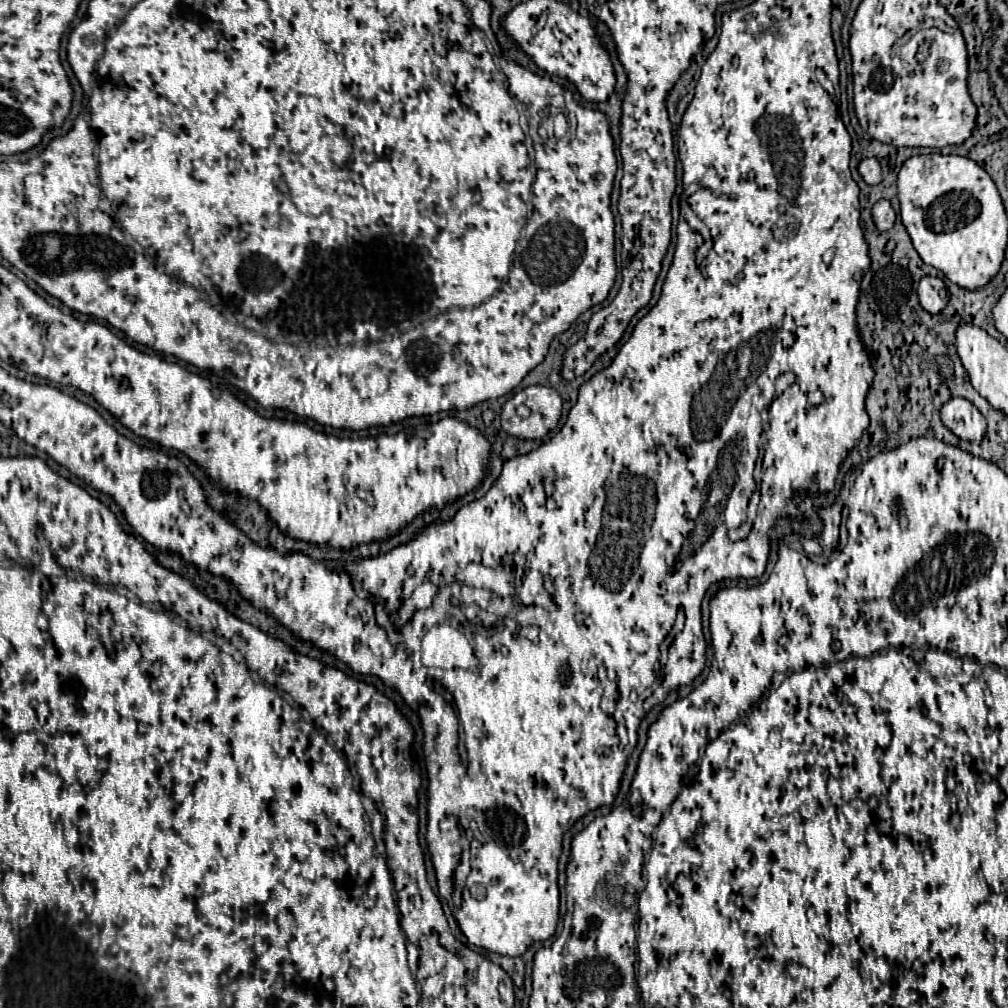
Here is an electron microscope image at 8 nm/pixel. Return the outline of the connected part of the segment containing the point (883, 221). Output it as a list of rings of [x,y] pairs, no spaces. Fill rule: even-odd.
[[[878,200],[872,208],[872,218],[878,230],[890,230],[890,226],[894,226],[896,220],[892,204],[888,200]]]

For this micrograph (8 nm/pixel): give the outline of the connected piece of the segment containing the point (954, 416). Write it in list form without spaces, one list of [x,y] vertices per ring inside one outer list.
[[[950,398],[942,406],[942,422],[960,438],[978,442],[986,436],[986,418],[966,398]]]

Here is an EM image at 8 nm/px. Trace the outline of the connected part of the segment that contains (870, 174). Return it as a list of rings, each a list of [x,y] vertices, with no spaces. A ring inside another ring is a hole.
[[[876,158],[862,160],[858,166],[858,172],[866,184],[880,184],[882,182],[882,168],[880,168],[880,162]]]

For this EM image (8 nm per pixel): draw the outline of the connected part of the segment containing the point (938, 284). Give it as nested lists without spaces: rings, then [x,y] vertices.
[[[924,276],[918,286],[918,298],[920,298],[920,304],[924,310],[928,310],[930,314],[938,314],[948,304],[946,284],[940,278]]]

